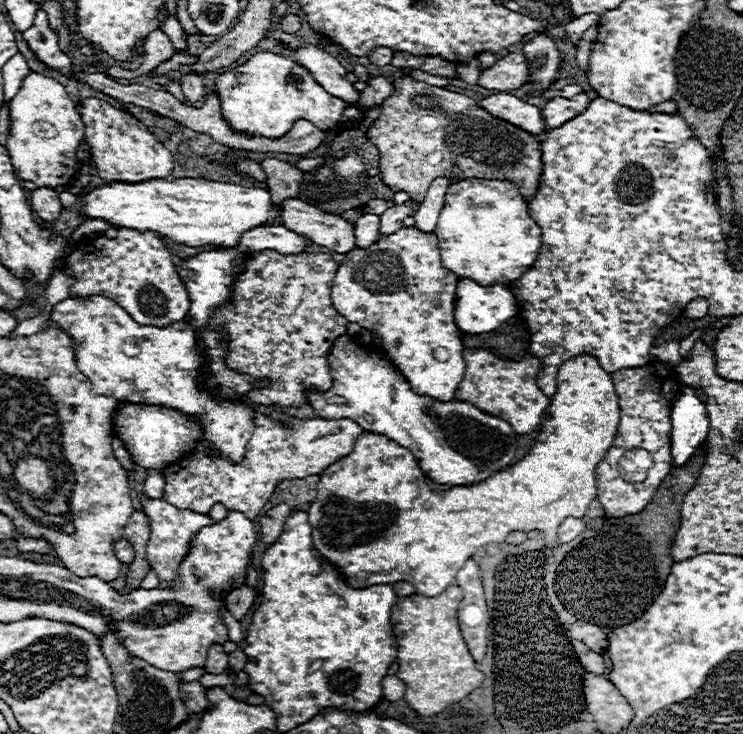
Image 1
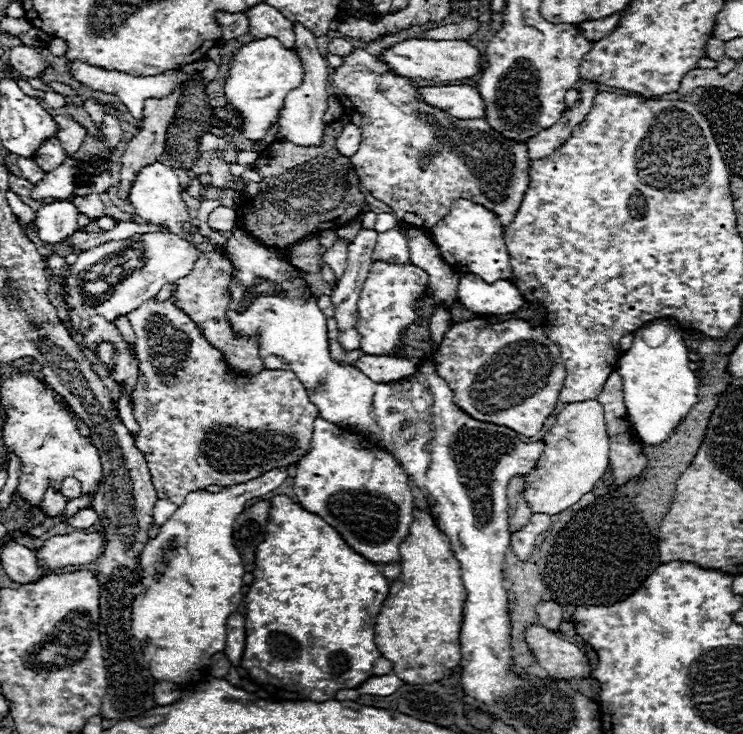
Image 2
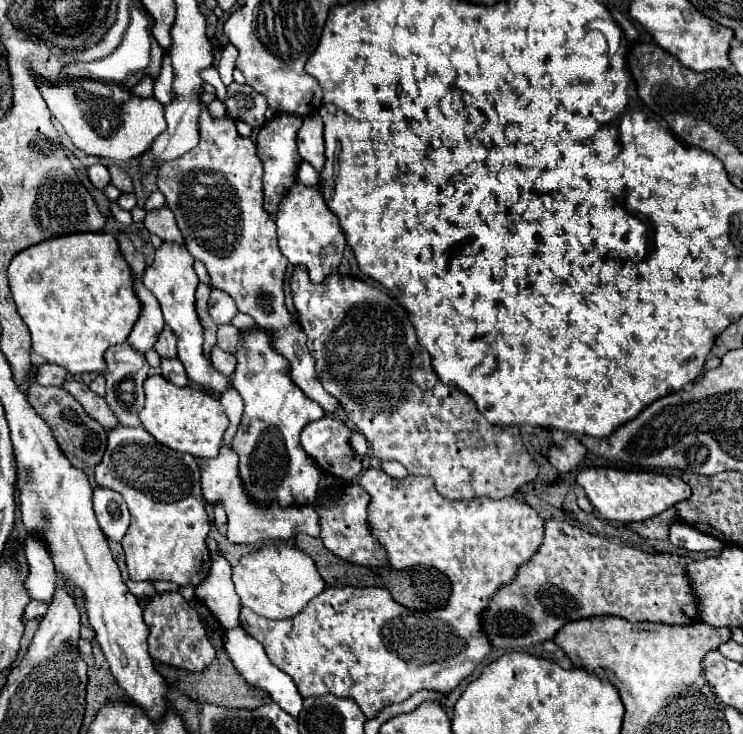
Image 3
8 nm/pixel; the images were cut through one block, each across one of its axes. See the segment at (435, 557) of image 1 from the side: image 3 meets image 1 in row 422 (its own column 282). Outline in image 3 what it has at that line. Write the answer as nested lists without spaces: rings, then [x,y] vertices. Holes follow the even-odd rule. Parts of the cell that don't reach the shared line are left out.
[[[268,544],[260,550],[246,554],[232,570],[232,582],[242,600],[242,606],[248,606],[258,616],[264,618],[290,618],[302,612],[302,608],[316,598],[324,588],[324,580],[318,576],[314,560],[302,550],[280,544]]]

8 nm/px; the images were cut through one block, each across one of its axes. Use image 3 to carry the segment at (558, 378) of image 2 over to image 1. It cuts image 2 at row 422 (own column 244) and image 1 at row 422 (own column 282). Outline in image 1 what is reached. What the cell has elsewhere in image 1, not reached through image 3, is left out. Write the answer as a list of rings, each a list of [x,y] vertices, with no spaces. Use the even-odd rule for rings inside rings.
[[[466,348],[464,360],[466,360],[466,376],[460,382],[460,388],[456,390],[456,400],[470,402],[482,412],[506,420],[518,434],[530,434],[538,428],[542,414],[550,404],[550,398],[536,384],[536,376],[542,368],[538,358],[526,356],[526,360],[508,362],[482,348],[478,350]]]

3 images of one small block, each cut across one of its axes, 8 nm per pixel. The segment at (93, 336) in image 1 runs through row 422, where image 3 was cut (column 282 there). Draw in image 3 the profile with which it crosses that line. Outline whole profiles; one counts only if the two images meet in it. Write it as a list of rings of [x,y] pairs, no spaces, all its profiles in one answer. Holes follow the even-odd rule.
[[[292,186],[292,190],[284,196],[278,212],[276,212],[276,226],[278,226],[278,246],[280,252],[288,258],[290,264],[304,264],[308,268],[310,280],[314,284],[320,284],[326,276],[330,276],[338,260],[320,260],[320,248],[334,244],[338,252],[346,248],[346,236],[338,224],[338,218],[330,212],[326,206],[322,192],[318,188],[308,188],[308,186]]]

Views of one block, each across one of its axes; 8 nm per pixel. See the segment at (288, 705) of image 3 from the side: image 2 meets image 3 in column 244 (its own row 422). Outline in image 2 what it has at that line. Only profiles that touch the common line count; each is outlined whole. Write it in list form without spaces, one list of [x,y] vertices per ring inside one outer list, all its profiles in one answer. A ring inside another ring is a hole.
[[[674,326],[668,340],[660,346],[648,346],[640,332],[634,336],[632,348],[622,352],[616,362],[616,372],[624,380],[624,404],[628,418],[642,442],[660,446],[674,432],[676,424],[698,402],[698,378],[688,368],[688,348],[682,338],[682,328]]]

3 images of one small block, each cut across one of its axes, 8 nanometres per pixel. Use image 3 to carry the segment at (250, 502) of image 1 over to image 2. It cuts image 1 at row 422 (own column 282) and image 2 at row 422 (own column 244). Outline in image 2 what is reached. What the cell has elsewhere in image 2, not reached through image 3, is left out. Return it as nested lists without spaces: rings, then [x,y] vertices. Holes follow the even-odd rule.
[[[146,300],[140,308],[128,312],[126,318],[136,334],[136,352],[142,372],[132,394],[134,418],[140,426],[140,434],[134,440],[148,462],[152,484],[160,500],[172,500],[180,506],[186,494],[194,490],[204,490],[212,484],[242,484],[268,470],[288,468],[308,454],[318,410],[310,402],[302,382],[290,370],[264,370],[254,376],[234,374],[226,366],[224,356],[204,340],[190,316],[180,312],[170,300]]]

